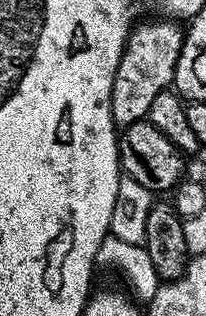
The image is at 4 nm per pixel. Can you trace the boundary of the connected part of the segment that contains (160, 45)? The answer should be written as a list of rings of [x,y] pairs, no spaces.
[[[142,19],[130,32],[123,54],[117,58],[115,78],[109,82],[109,117],[118,129],[146,119],[151,110],[151,102],[173,83],[185,34],[176,19],[160,19]]]

